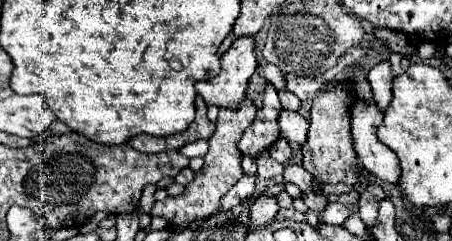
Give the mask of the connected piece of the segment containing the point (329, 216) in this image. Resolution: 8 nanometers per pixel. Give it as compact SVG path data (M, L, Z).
M329 203L327 209L323 211L323 221L329 223L329 225L343 225L345 219L351 215L351 213L357 213L359 207L357 205L343 205L343 203Z

